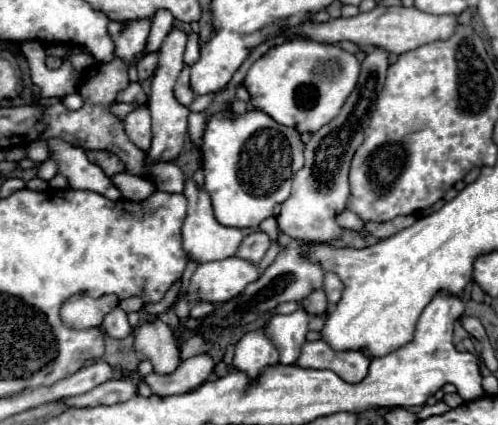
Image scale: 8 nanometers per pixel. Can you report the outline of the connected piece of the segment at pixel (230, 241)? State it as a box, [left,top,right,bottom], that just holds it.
[181,180,243,264]

